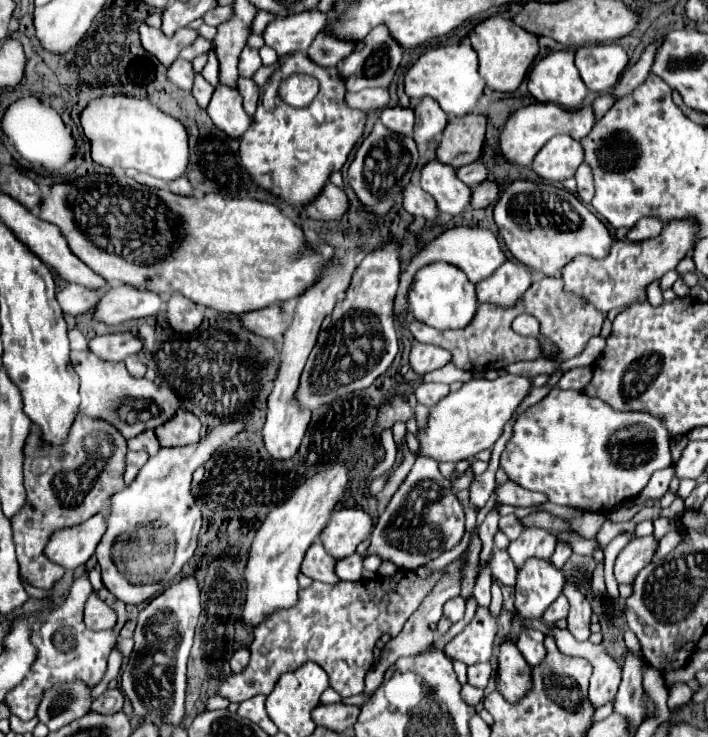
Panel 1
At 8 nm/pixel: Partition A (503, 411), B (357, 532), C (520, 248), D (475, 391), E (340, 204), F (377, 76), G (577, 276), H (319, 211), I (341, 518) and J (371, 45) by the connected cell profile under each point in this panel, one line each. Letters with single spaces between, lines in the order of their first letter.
A D
B I
C
E H
F J
G

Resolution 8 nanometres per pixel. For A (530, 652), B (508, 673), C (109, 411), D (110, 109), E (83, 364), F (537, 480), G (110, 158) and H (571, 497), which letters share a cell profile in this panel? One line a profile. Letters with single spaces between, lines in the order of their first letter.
A
B
C E
D G
F H

